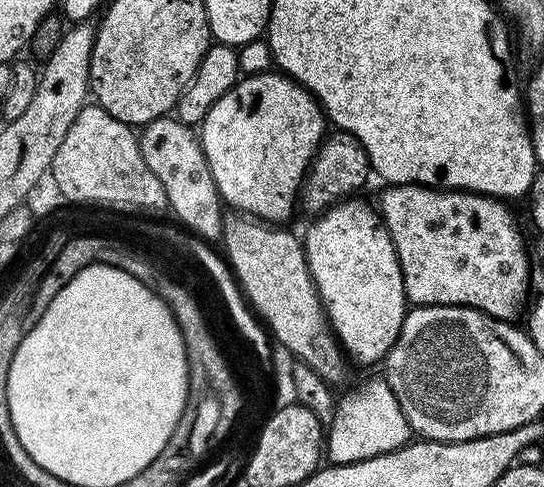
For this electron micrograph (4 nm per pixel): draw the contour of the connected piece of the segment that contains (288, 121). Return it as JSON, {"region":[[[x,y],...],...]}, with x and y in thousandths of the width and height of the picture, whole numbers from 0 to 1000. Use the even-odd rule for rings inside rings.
{"region":[[[482,150],[445,164],[379,226],[384,230],[369,253],[369,269],[366,261],[369,304],[381,322],[399,394],[430,435],[471,446],[496,462],[517,462],[524,458],[522,450],[537,446],[539,423],[544,417],[548,423],[550,394],[568,337],[599,275],[601,244],[583,203],[522,150]]]}

